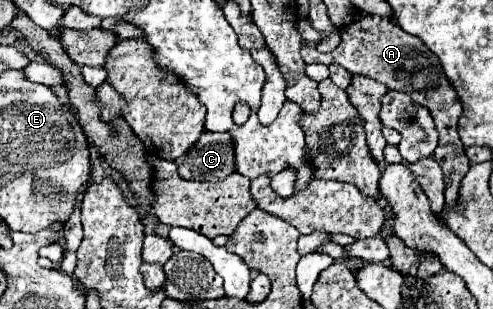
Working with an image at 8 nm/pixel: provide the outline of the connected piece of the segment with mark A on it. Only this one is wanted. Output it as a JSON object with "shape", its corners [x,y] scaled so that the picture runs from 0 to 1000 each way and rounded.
{"shape":[[[742,52],[726,65],[722,78],[706,84],[694,97],[694,136],[682,162],[651,172],[641,152],[629,146],[613,149],[613,181],[621,207],[651,204],[669,210],[671,204],[694,207],[706,233],[714,239],[738,239],[746,252],[759,252],[787,278],[791,291],[824,298],[840,330],[864,343],[884,395],[884,421],[892,434],[888,479],[880,485],[880,518],[892,531],[901,557],[901,589],[905,589],[905,660],[917,673],[929,654],[929,615],[933,589],[945,570],[953,544],[953,518],[941,498],[941,466],[929,447],[929,382],[937,369],[937,330],[913,272],[909,246],[897,227],[897,207],[888,181],[868,162],[852,123],[819,104],[803,71],[775,58],[775,52]]]}

